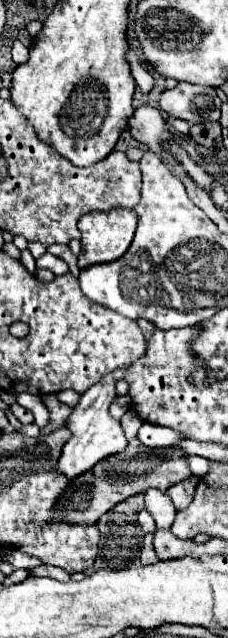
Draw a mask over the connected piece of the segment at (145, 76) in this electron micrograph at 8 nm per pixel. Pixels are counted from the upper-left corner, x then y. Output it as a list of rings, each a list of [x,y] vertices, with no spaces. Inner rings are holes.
[[[132,48],[128,50],[128,62],[130,62],[132,76],[134,76],[136,84],[138,84],[138,88],[140,88],[144,94],[148,94],[148,92],[152,90],[152,76],[150,76],[150,72],[146,70],[146,66],[140,64],[140,60],[138,60],[138,56],[134,54]]]

